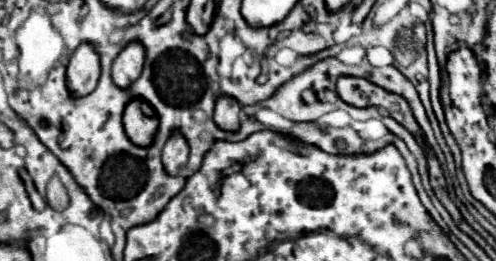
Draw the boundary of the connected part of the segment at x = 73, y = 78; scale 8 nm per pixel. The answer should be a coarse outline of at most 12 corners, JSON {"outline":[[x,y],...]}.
{"outline":[[82,43],[66,69],[72,97],[90,95],[100,77],[92,45]]}

